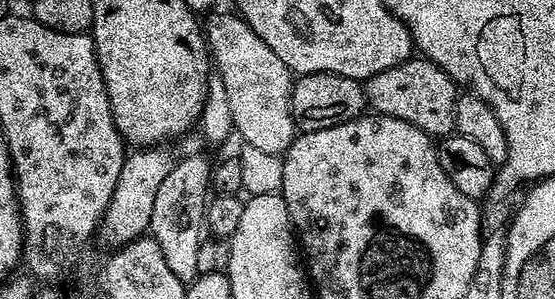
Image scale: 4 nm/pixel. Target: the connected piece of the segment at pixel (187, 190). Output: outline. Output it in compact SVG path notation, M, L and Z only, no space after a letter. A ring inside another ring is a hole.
M192 153L181 161L179 158L173 164L170 175L162 179L158 187L158 196L154 198L154 211L148 224L150 235L162 250L162 259L166 259L166 267L170 267L170 271L185 283L190 283L198 276L197 254L202 234L206 229L204 196L209 196L211 180L210 161Z

